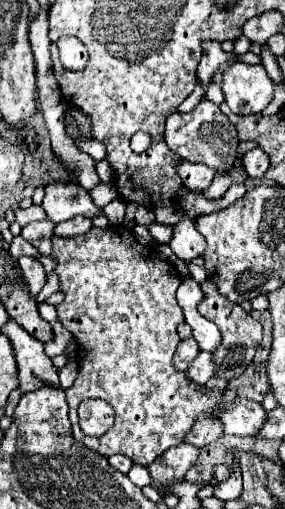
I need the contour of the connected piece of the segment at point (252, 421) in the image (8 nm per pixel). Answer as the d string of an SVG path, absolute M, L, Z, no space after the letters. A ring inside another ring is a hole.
M123 225L107 229L91 227L91 231L85 235L67 239L55 235L51 241L51 257L57 261L55 273L59 275L61 293L65 295L65 301L57 305L57 317L59 323L73 333L81 355L81 359L77 359L77 379L69 389L65 389L73 437L77 441L81 441L87 449L101 453L103 457L123 453L133 463L147 467L169 447L183 443L193 423L201 417L209 417L213 411L219 411L215 415L223 423L227 435L255 435L261 429L267 415L261 403L241 397L223 401L223 391L205 391L203 385L191 383L185 371L175 369L173 355L181 341L177 335L177 325L183 323L183 309L175 297L175 291L181 285L181 275L171 263L161 261L153 249L139 245L133 231ZM85 399L105 399L115 409L115 423L101 437L89 437L79 429L77 407Z

